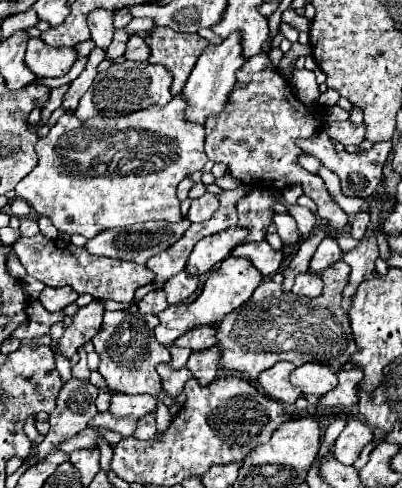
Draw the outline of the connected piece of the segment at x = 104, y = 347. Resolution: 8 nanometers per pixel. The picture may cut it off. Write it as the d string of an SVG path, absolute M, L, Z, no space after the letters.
M106 311L102 329L94 335L94 351L100 355L100 375L106 379L108 387L118 393L148 393L156 397L162 391L156 365L168 363L170 353L164 345L160 345L154 339L154 327L158 325L156 315L140 315L140 313L128 313L128 311Z

